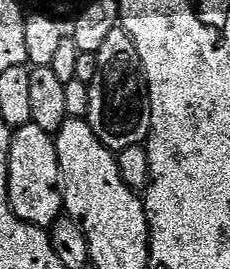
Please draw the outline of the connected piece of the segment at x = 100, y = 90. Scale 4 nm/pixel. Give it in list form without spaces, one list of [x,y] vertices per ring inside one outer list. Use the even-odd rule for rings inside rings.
[[[116,28],[106,37],[105,44],[96,54],[96,64],[96,76],[86,91],[87,123],[93,128],[97,140],[112,152],[142,147],[151,135],[151,99],[147,96],[141,56],[126,30]]]

